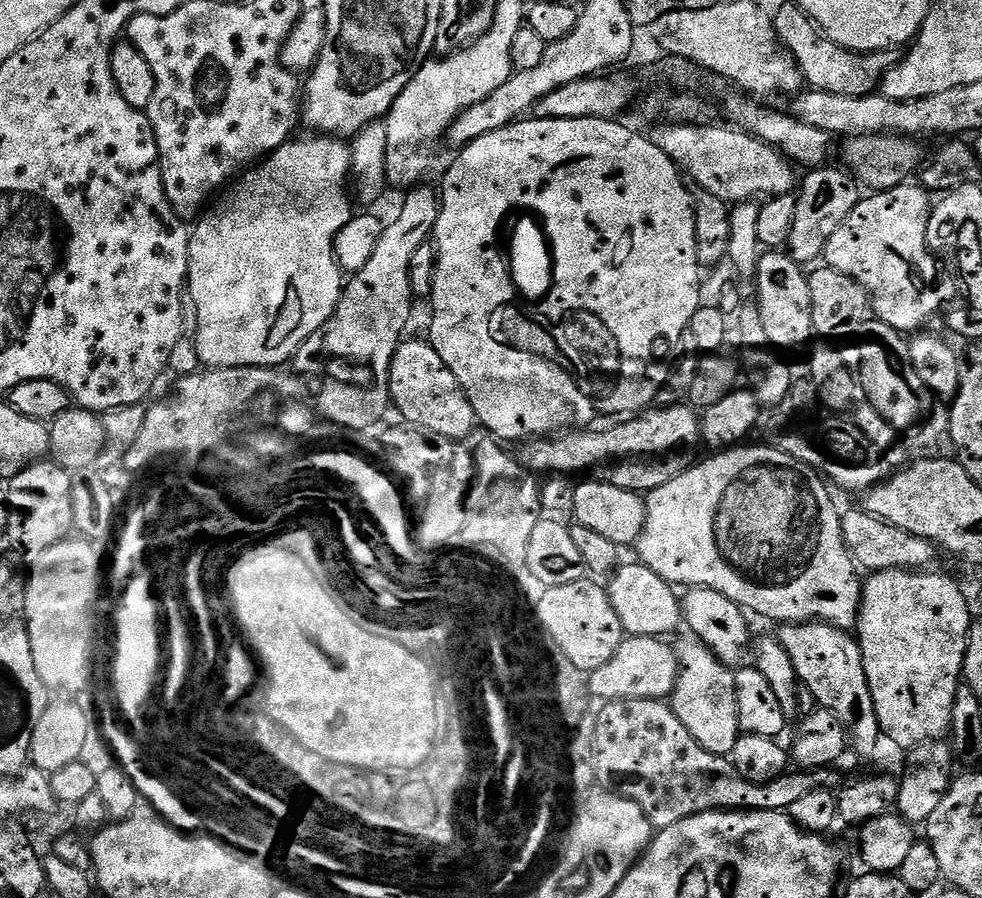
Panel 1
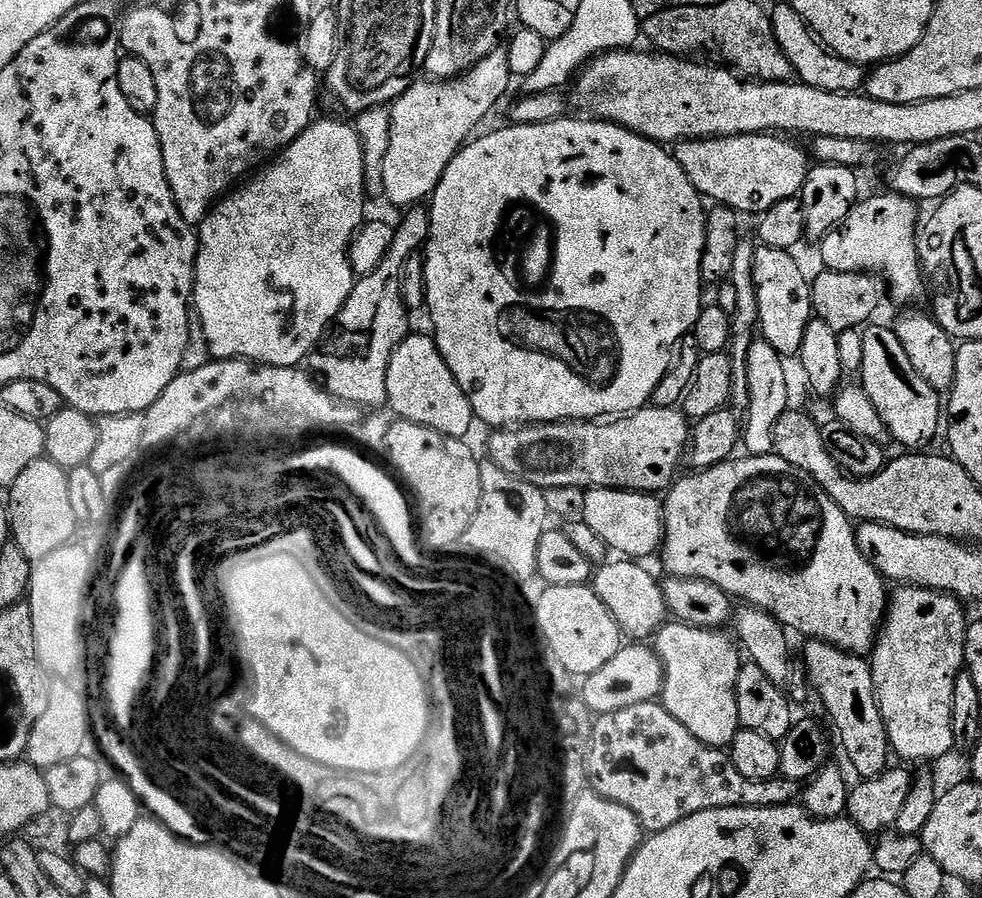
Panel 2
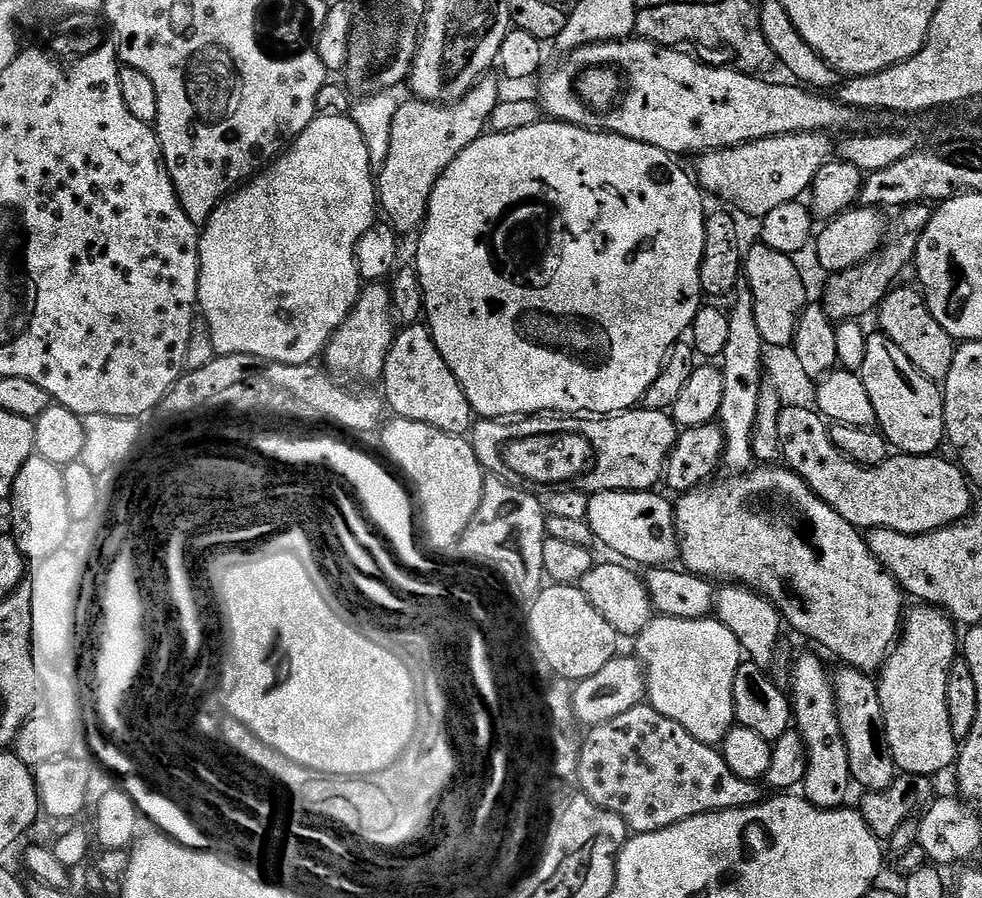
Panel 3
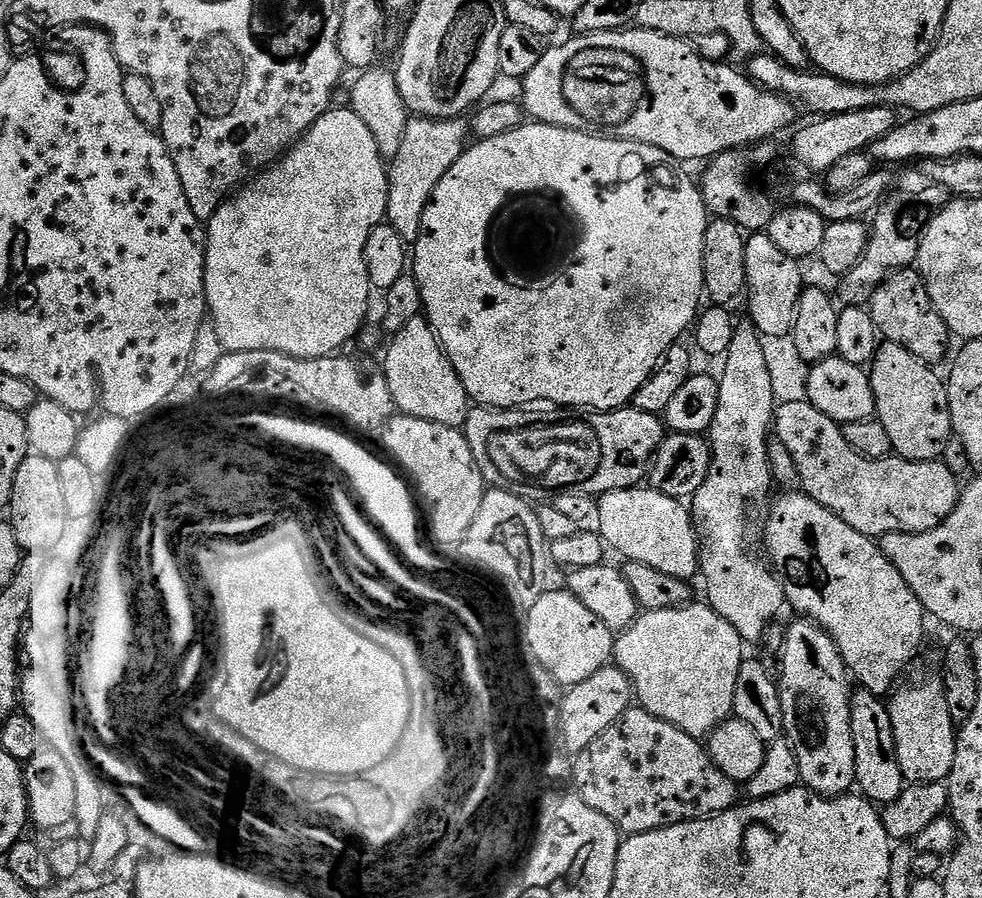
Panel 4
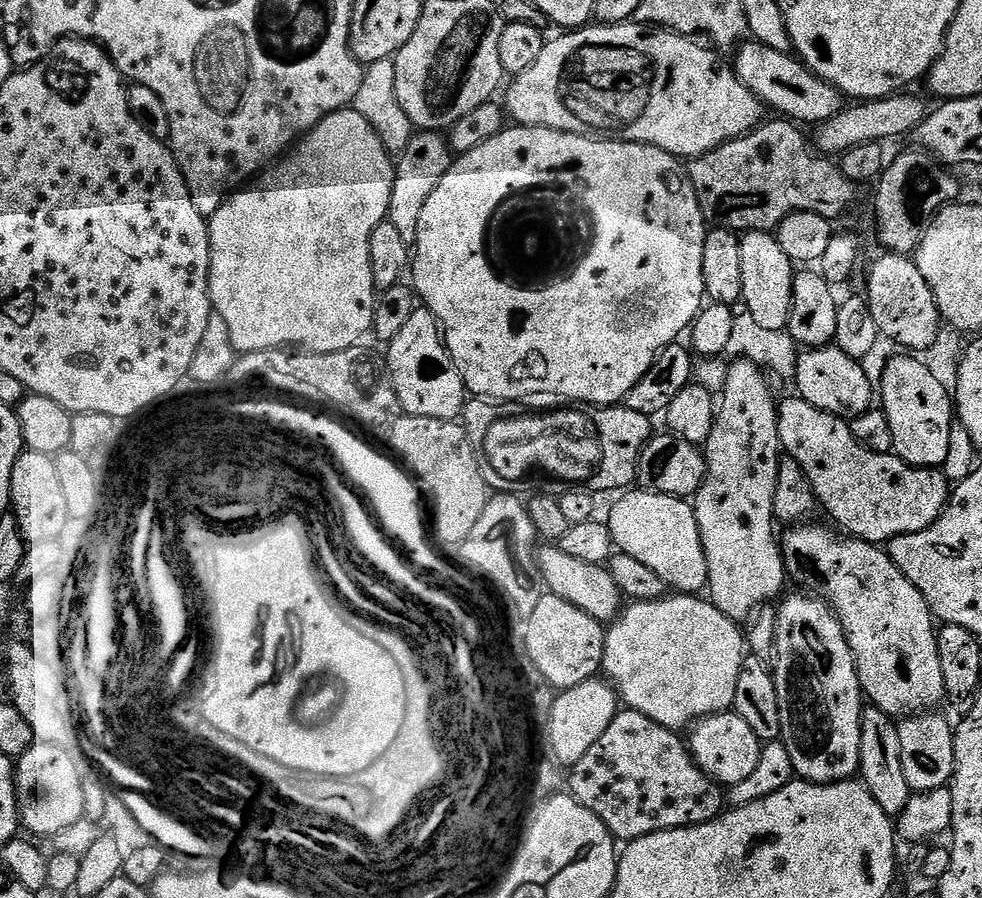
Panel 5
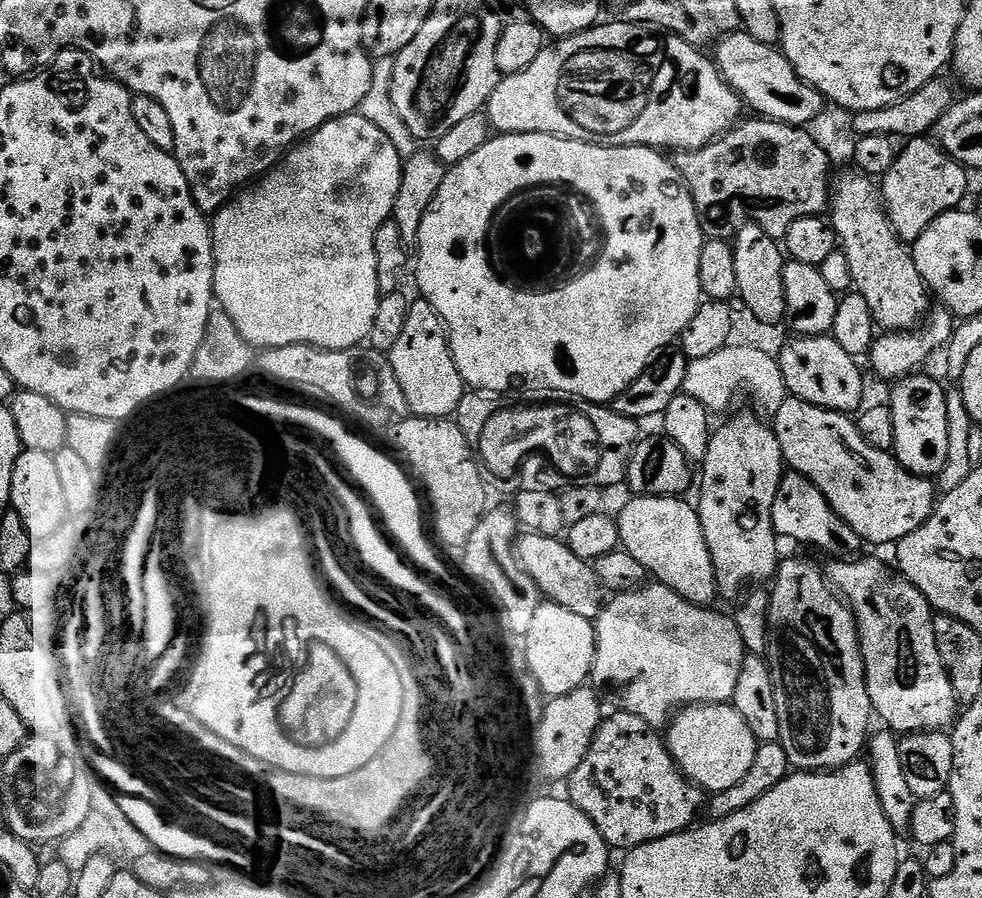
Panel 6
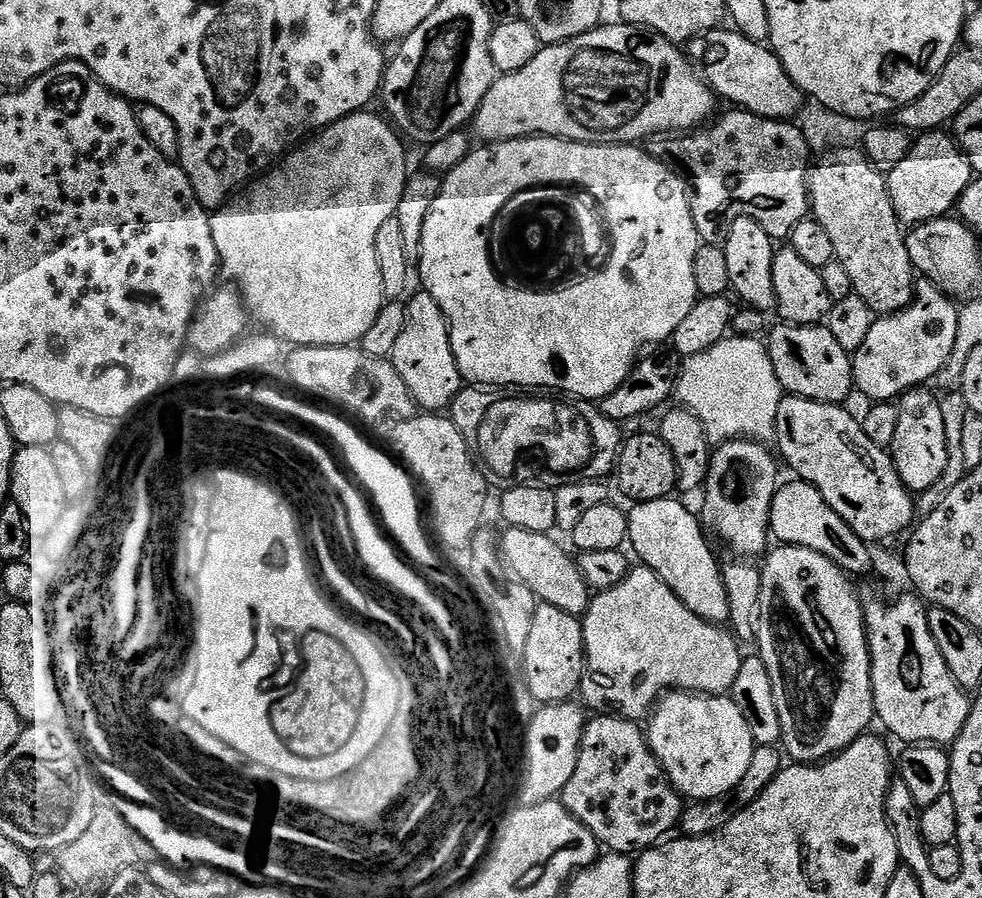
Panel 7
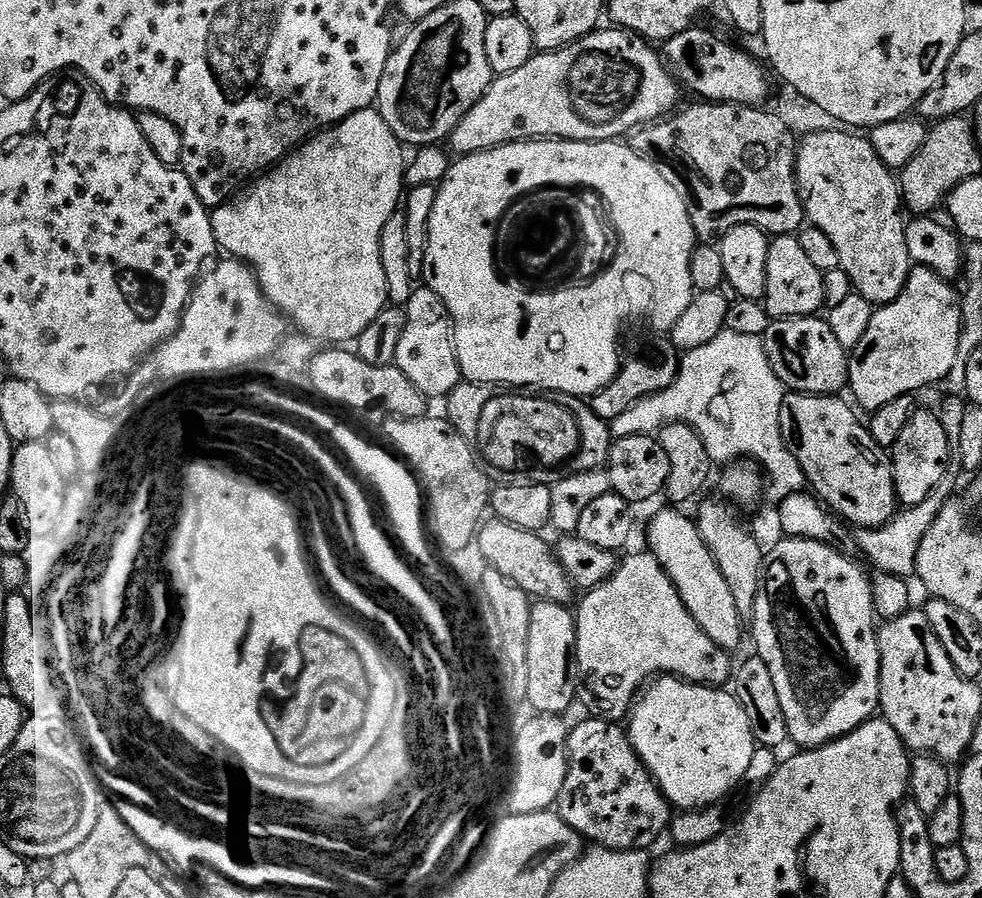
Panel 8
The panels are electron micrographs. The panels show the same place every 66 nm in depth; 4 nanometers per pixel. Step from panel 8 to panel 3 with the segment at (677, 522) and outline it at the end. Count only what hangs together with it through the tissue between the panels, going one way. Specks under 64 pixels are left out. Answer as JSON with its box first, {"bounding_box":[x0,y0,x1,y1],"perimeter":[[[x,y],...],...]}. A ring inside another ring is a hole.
{"bounding_box":[586,491,680,566],"perimeter":[[[659,491],[650,492],[600,492],[593,495],[588,501],[588,515],[586,523],[592,530],[593,537],[601,540],[612,552],[617,552],[617,557],[631,562],[633,565],[643,566],[668,566],[672,559],[680,556],[680,538],[676,526],[676,514],[673,501],[659,496]]]}

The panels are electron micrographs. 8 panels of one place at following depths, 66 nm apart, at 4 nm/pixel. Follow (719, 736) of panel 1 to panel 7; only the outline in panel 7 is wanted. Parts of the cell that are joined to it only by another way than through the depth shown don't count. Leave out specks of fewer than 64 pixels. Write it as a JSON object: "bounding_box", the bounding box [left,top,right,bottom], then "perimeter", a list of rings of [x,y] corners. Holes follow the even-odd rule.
{"bounding_box":[579,567,742,722],"perimeter":[[[633,567],[628,577],[618,582],[618,586],[593,595],[582,623],[586,667],[580,680],[579,695],[584,696],[583,703],[589,709],[592,707],[593,713],[615,713],[627,720],[640,722],[655,709],[658,701],[669,690],[719,696],[731,693],[734,678],[738,678],[742,651],[736,637],[721,625],[698,618],[698,614],[688,609],[678,594],[674,594],[674,590],[670,590],[670,586],[666,586],[666,582],[662,582],[662,578],[658,578],[658,574],[649,568]]]}

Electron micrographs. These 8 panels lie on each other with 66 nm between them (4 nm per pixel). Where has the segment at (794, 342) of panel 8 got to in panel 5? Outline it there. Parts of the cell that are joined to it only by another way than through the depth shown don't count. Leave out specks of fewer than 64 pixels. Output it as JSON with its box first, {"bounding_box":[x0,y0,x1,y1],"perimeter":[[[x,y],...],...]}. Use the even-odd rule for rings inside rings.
{"bounding_box":[794,346,874,416],"perimeter":[[[835,346],[808,350],[799,357],[794,379],[800,387],[799,395],[818,410],[833,412],[835,416],[857,416],[868,411],[874,404],[874,388],[868,385],[868,376],[864,373],[863,363],[851,360]]]}

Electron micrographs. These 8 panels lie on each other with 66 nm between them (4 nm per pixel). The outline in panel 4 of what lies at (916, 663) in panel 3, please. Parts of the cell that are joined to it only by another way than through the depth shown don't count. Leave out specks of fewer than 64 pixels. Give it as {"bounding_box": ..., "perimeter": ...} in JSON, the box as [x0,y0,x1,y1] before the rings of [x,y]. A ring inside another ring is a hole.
{"bounding_box":[887,675,958,784],"perimeter":[[[939,675],[928,676],[925,680],[916,680],[912,688],[897,687],[887,701],[890,722],[894,726],[894,746],[898,754],[898,766],[902,766],[905,777],[909,781],[925,784],[935,780],[947,781],[954,766],[956,737],[958,725],[950,718],[950,710],[946,706],[944,682]]]}

